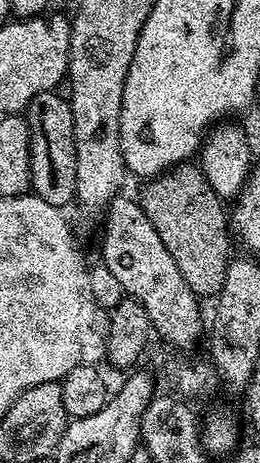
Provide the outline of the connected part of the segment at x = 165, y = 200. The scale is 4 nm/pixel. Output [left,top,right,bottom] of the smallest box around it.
[139,161,231,296]

